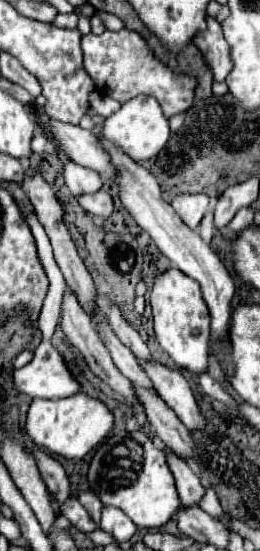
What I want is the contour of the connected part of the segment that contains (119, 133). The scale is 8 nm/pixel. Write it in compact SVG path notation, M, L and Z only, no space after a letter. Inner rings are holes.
M138 95L130 101L126 101L116 113L106 117L104 137L108 141L116 143L120 149L124 149L124 153L128 153L134 161L152 159L154 155L158 155L158 151L164 147L164 143L170 137L170 125L168 125L166 115L162 115L162 113L164 111L160 111L160 103L156 103L156 99L152 99L148 95Z

